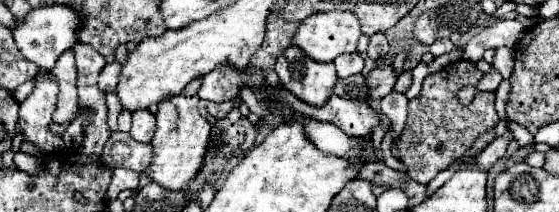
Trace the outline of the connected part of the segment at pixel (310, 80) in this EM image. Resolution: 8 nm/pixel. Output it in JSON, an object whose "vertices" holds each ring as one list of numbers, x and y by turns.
{"vertices":[[288,46,276,60,276,74,280,84,298,100,310,106,322,106,334,94,338,80,334,64,310,62,300,50]]}

